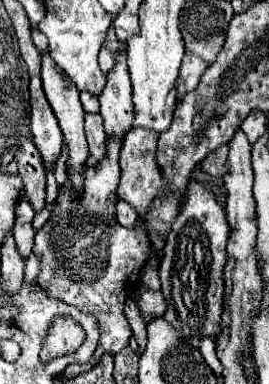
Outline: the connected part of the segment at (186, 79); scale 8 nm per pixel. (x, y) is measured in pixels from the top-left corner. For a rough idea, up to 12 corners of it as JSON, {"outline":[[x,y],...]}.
{"outline":[[186,52],[176,80],[177,101],[196,90],[210,64]]}

